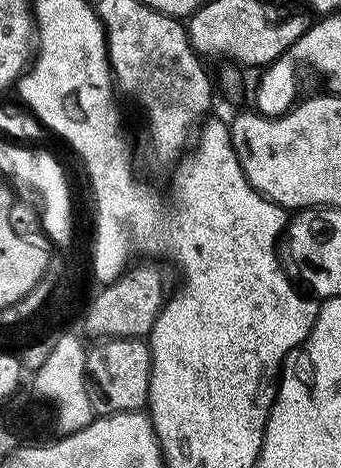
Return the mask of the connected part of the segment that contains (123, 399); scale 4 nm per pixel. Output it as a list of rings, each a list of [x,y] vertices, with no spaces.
[[[107,338],[87,353],[87,393],[96,417],[146,409],[151,381],[151,349],[143,338]]]

